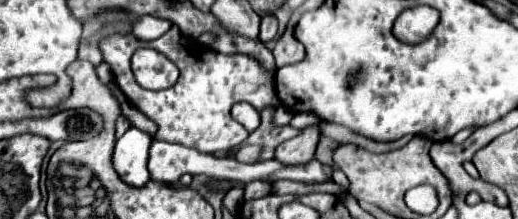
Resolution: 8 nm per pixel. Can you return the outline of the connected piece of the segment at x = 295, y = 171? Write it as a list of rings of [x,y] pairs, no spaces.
[[[154,142],[150,146],[150,162],[148,162],[150,176],[158,182],[174,184],[182,174],[206,174],[210,178],[226,178],[226,180],[240,180],[240,182],[276,182],[276,180],[300,180],[300,182],[324,182],[332,180],[332,166],[320,164],[318,160],[312,160],[306,166],[284,166],[278,160],[264,160],[256,164],[242,164],[236,158],[216,158],[212,154],[194,152],[194,148],[186,148],[182,144],[170,144],[170,142]]]

